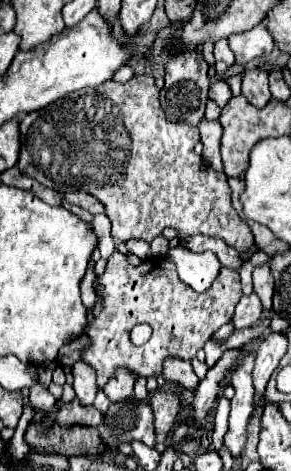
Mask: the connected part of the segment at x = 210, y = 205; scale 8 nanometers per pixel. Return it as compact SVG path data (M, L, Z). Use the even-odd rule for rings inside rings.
M142 74L132 76L126 84L108 80L98 88L82 88L38 110L38 132L36 112L26 114L20 120L20 158L16 166L22 174L60 194L72 190L88 192L98 198L112 220L112 236L122 242L130 238L150 242L160 236L166 226L172 226L186 240L196 234L204 234L224 240L240 254L250 252L256 242L248 224L244 224L232 206L232 190L226 182L226 174L214 172L206 166L202 156L194 152L194 138L200 138L198 128L166 120L158 94L160 90L154 84L154 76Z

